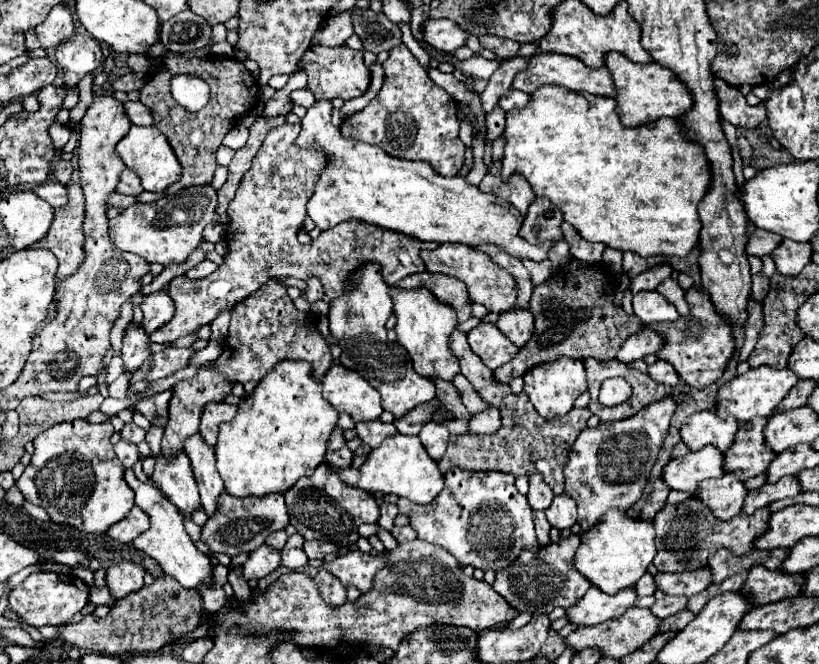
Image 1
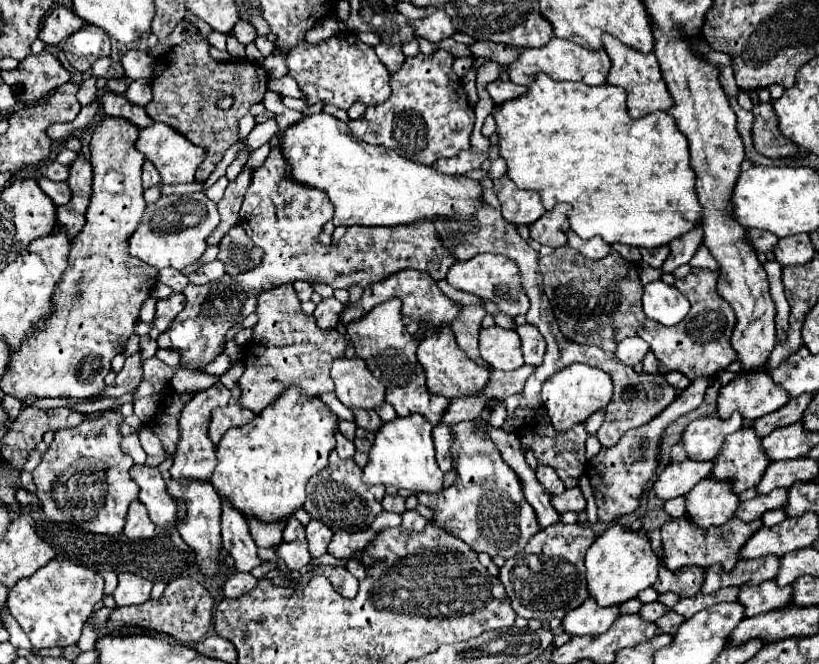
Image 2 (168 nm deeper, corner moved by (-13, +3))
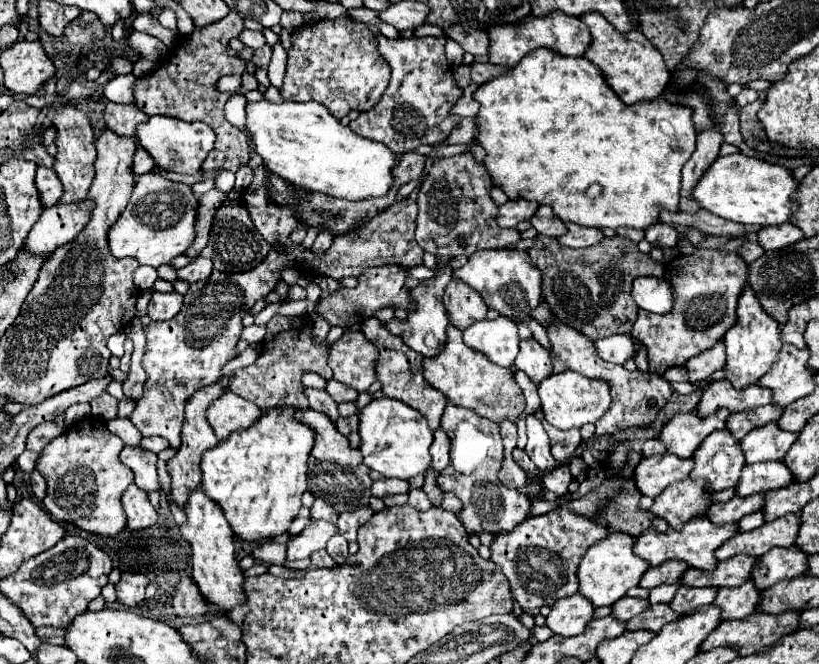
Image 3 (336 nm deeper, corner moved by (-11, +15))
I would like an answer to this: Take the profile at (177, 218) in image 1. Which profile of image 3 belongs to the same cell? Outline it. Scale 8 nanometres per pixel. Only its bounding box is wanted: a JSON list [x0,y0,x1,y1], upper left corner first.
[109,173,199,267]

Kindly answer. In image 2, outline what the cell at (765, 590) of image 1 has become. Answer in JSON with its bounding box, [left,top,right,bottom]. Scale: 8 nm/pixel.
[737,579,791,617]

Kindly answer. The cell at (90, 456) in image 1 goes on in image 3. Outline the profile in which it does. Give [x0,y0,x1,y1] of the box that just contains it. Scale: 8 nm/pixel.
[37,419,133,537]

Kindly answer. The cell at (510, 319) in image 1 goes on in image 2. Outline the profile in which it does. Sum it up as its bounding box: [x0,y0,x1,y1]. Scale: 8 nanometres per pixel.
[517,323,545,367]

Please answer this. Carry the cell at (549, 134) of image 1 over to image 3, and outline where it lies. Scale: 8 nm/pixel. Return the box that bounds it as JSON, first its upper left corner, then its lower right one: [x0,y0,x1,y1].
[475,49,697,229]

